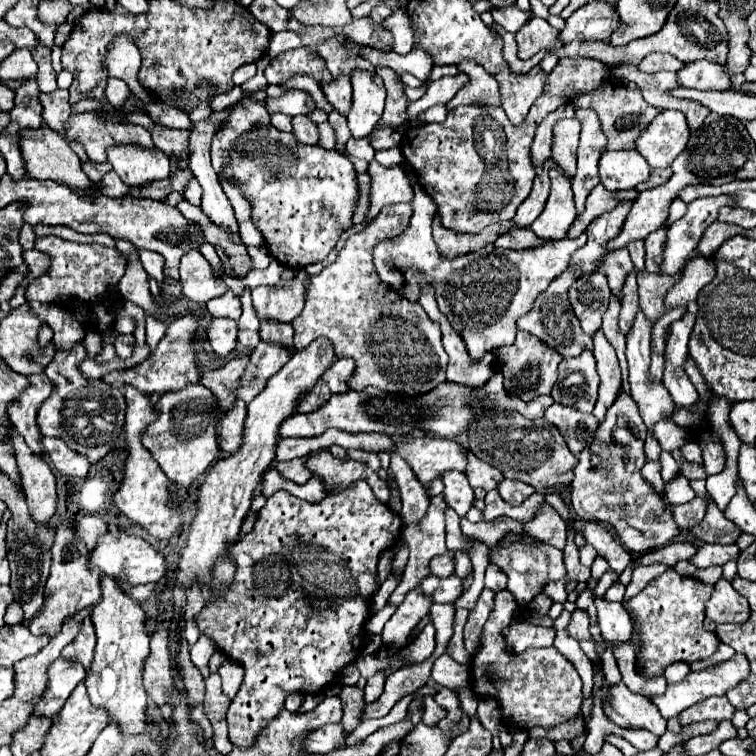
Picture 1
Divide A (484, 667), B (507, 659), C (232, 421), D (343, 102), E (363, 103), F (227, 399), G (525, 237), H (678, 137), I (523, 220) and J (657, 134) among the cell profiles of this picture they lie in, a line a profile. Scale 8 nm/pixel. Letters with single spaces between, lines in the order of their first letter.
A B
C
D
E
F
G
H J
I

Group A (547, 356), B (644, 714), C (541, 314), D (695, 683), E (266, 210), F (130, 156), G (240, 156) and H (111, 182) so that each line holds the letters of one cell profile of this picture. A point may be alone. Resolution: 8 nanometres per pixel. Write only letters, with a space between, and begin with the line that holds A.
A
B
C
D
E G
F
H

